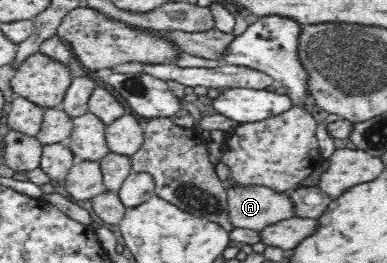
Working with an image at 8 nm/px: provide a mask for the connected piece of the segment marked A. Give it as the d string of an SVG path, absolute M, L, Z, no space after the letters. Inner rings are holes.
M236 185L227 190L230 222L236 228L264 230L267 226L295 216L295 204L288 192L276 192L260 185Z

